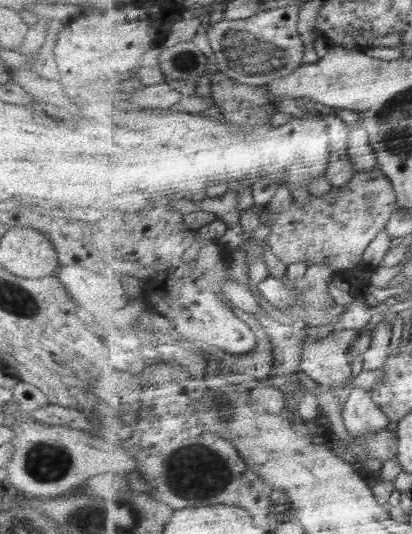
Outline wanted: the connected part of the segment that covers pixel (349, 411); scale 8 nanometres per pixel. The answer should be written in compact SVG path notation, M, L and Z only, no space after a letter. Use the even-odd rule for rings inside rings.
M354 388L344 409L345 423L354 436L389 428L391 418L373 401L372 390Z

